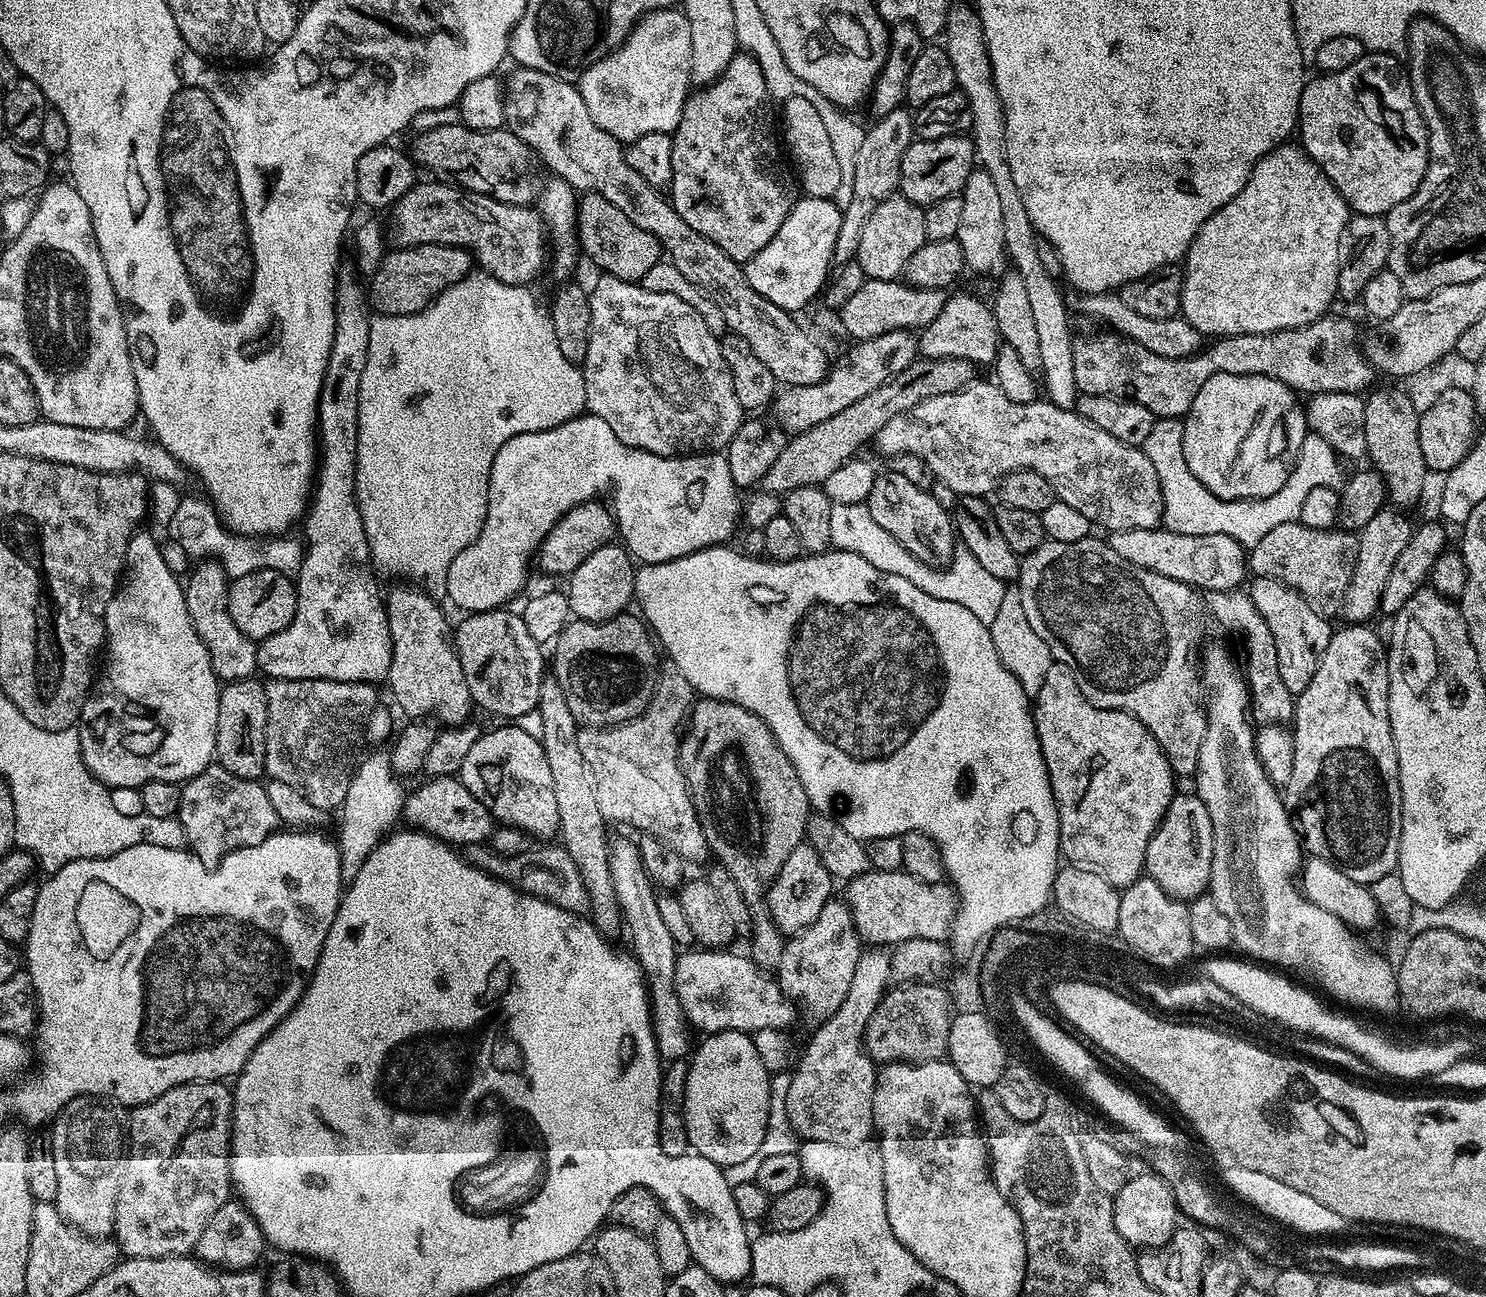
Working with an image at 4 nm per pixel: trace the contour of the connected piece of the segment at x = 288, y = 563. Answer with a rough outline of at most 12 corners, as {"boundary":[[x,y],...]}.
{"boundary":[[184,498],[167,537],[229,579],[258,569],[296,577],[305,543],[231,533],[211,501]]}

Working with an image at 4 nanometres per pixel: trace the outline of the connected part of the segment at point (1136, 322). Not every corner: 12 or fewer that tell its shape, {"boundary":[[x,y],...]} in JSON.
{"boundary":[[1116,292],[1076,294],[1070,304],[1162,358],[1201,351],[1183,315],[1142,318]]}

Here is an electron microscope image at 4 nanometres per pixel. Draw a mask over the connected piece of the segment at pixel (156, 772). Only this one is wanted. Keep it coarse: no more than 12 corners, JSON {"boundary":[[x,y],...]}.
{"boundary":[[161,541],[106,606],[80,753],[109,789],[216,755],[210,654]]}

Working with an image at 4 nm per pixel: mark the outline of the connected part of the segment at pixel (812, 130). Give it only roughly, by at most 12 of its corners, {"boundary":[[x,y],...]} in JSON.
{"boundary":[[806,98],[783,101],[782,138],[801,191],[831,199],[840,167]]}

